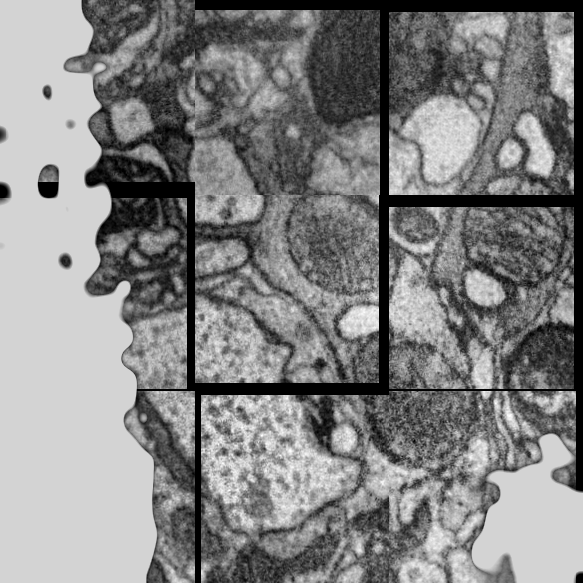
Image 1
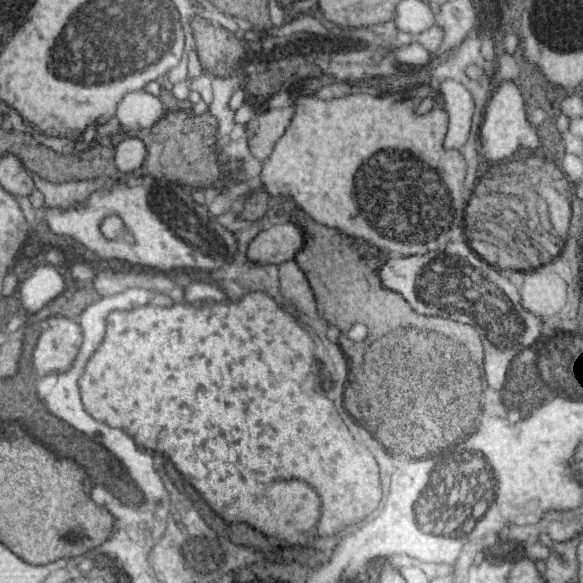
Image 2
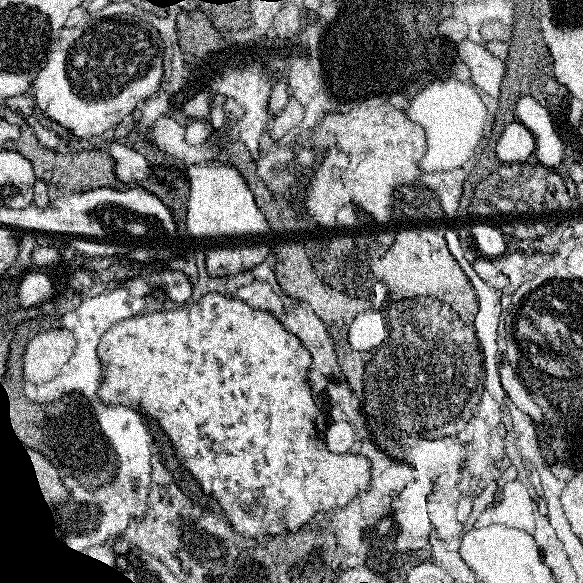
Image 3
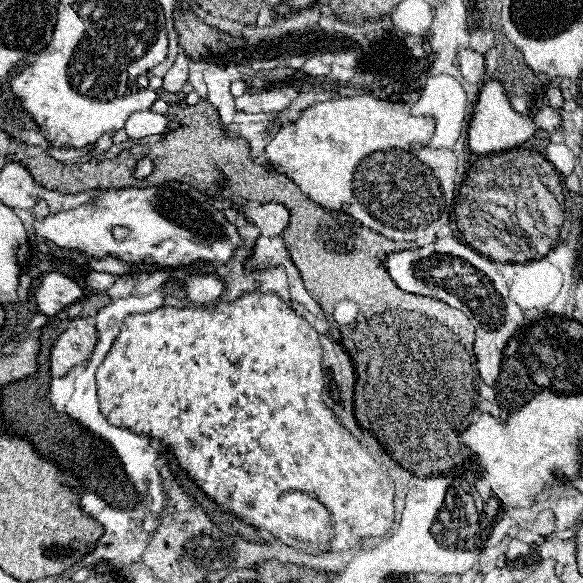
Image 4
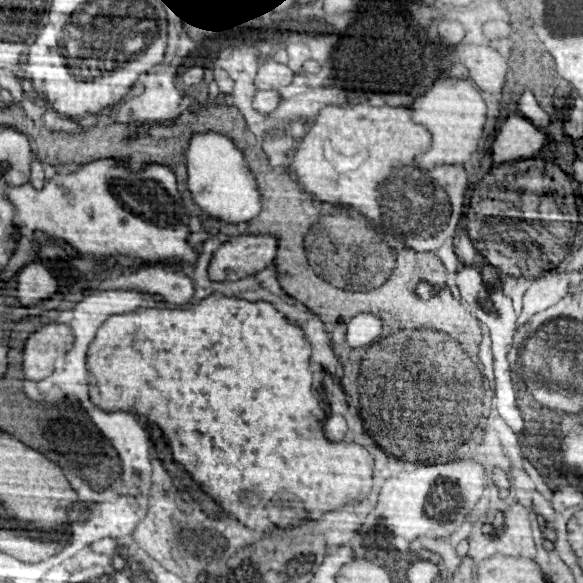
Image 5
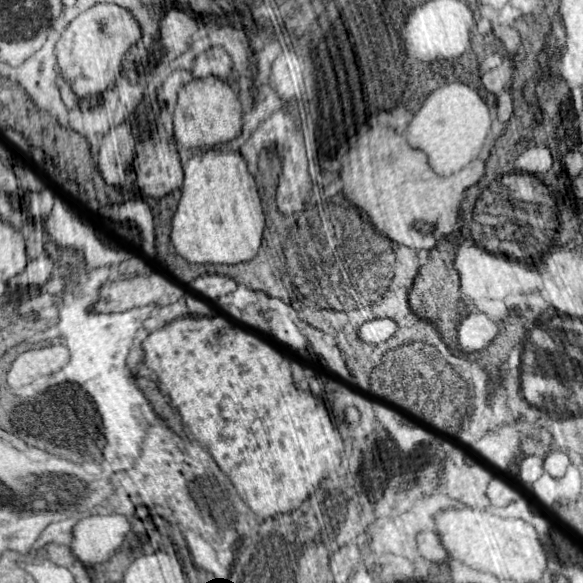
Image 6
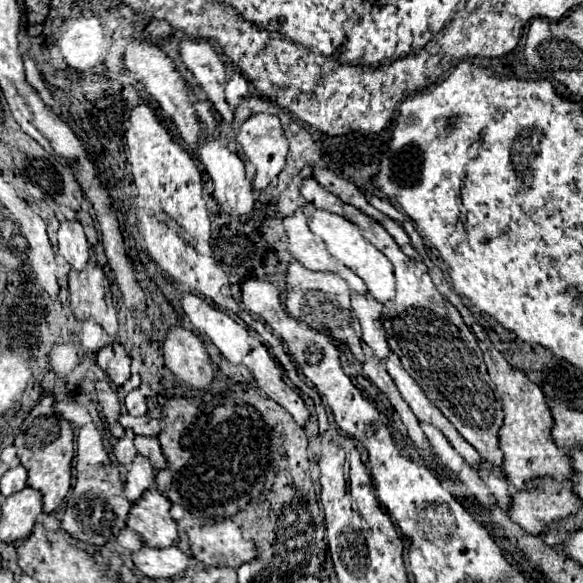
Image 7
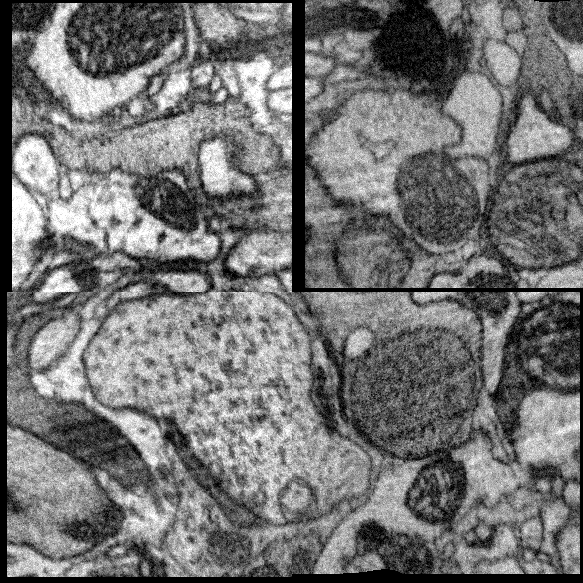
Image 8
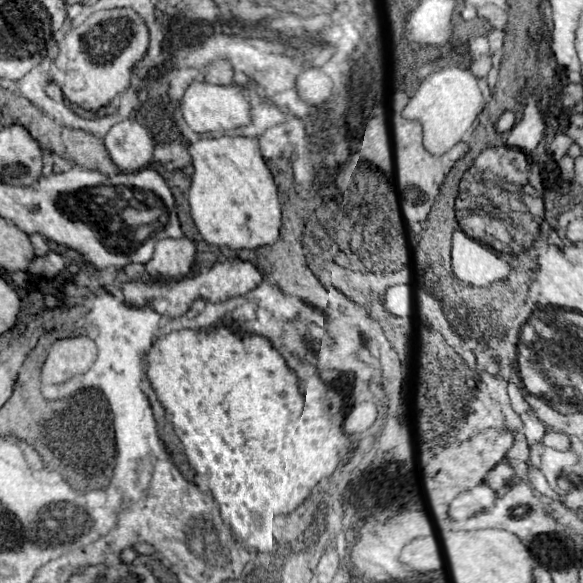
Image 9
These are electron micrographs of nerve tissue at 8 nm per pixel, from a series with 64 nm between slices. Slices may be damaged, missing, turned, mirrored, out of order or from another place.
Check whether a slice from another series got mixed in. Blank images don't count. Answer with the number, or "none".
7

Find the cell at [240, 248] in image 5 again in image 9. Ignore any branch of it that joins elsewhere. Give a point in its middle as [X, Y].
[225, 281]

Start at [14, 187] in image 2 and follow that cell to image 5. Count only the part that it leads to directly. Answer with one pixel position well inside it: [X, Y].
[7, 157]

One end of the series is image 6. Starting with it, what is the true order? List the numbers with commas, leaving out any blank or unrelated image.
6, 9, 1, 3, 5, 8, 4, 2

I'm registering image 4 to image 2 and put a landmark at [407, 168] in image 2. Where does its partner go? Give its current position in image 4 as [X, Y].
[401, 161]

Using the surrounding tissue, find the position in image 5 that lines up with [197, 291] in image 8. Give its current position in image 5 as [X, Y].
[187, 296]

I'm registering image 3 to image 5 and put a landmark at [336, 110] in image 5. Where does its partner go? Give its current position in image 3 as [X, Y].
[333, 107]

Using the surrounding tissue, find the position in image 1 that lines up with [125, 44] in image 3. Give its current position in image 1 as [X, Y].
[128, 4]

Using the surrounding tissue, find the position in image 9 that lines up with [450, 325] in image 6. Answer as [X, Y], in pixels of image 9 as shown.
[445, 309]

